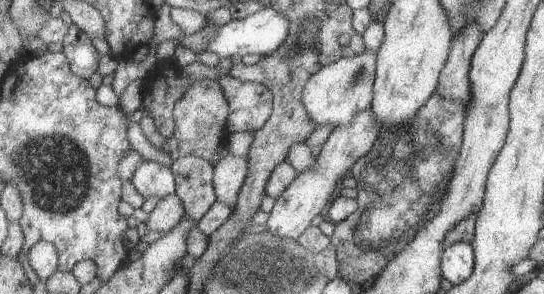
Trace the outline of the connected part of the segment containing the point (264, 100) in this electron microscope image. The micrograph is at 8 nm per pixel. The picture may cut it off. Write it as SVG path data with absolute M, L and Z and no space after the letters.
M225 74L218 81L229 101L229 134L259 132L273 114L273 92L265 85L243 82L230 74Z

